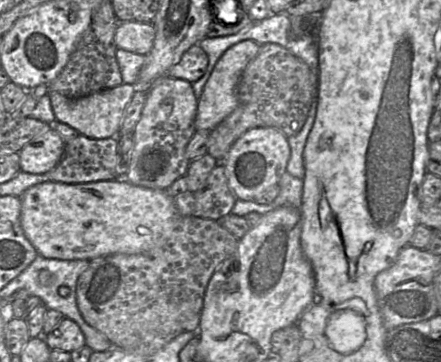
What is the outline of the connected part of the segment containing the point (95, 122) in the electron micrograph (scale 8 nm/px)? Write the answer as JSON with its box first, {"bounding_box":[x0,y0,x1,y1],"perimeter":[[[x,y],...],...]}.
{"bounding_box":[48,83,135,139],"perimeter":[[[122,83],[114,88],[81,98],[69,98],[54,91],[50,91],[48,96],[56,121],[67,124],[86,137],[105,139],[118,135],[125,110],[134,92],[135,86]]]}

